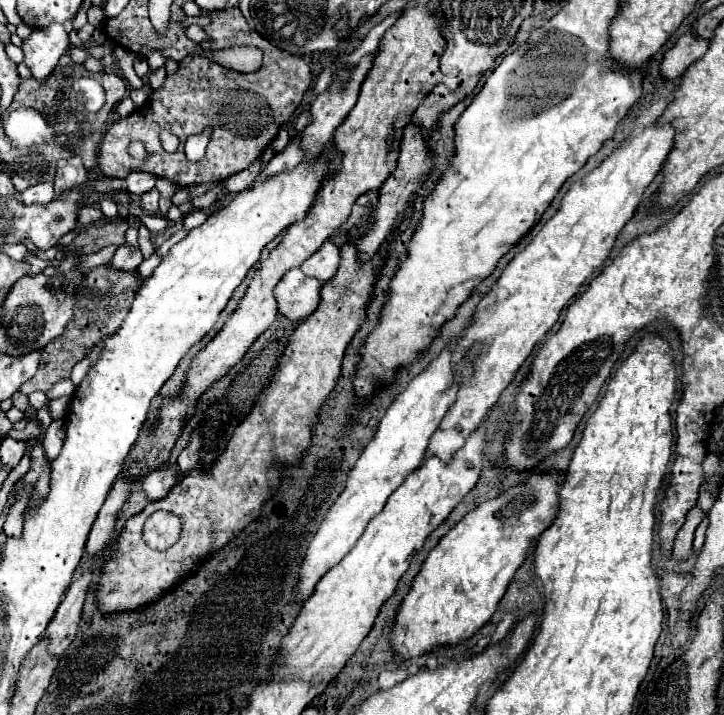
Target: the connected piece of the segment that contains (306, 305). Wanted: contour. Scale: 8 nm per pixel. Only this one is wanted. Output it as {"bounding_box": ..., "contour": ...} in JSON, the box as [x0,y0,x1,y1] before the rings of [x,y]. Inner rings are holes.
{"bounding_box":[274,270,320,322],"contour":[[[290,270],[276,284],[274,296],[278,302],[278,312],[292,322],[300,322],[310,316],[320,302],[320,282],[304,276],[304,272]]]}

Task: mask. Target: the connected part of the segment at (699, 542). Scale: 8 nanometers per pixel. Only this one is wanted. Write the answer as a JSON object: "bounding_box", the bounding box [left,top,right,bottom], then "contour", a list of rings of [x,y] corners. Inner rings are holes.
{"bounding_box":[693,517,708,551],"contour":[[[705,517],[694,533],[693,547],[697,551],[701,550],[704,545],[708,524],[708,518]]]}

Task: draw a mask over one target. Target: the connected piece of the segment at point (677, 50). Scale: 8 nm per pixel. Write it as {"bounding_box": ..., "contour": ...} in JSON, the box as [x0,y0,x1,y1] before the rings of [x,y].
{"bounding_box":[660,32,708,80],"contour":[[[690,32],[678,38],[676,46],[664,54],[664,60],[660,64],[660,74],[664,80],[676,80],[684,74],[684,70],[702,58],[708,50],[708,40],[698,40]]]}

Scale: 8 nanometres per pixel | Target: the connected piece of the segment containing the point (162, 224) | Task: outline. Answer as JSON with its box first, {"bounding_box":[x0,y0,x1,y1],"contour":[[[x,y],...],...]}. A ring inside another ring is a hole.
{"bounding_box":[142,214,168,234],"contour":[[[150,214],[142,216],[142,224],[144,224],[152,234],[158,234],[158,232],[166,230],[166,226],[168,226],[168,222],[166,222],[164,216],[150,216]]]}

